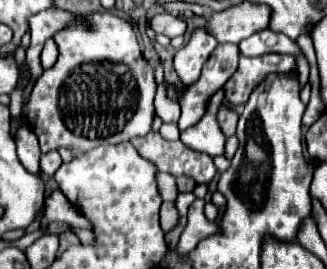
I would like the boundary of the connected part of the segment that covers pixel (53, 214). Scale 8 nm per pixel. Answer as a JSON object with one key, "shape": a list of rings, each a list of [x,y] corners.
{"shape":[[[59,189],[51,191],[51,195],[45,199],[41,229],[43,229],[43,227],[49,227],[53,221],[61,221],[61,223],[67,223],[67,225],[71,225],[71,227],[91,229],[89,221],[67,201],[67,197],[65,197]]]}

